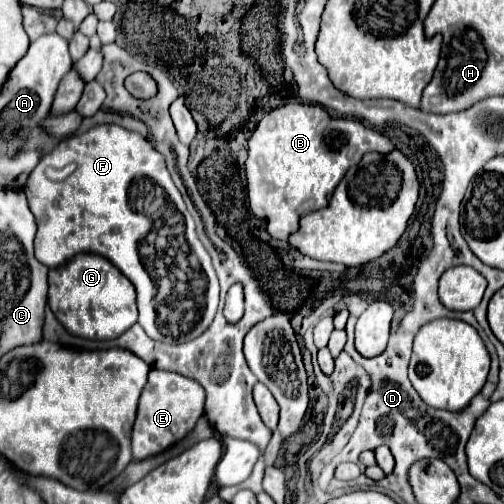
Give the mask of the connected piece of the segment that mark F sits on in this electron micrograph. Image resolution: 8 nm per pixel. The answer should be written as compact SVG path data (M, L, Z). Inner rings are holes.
M98 125L92 127L86 133L70 135L62 139L50 153L46 153L40 163L34 167L34 171L28 177L28 183L24 187L24 193L28 197L30 209L36 217L38 233L34 239L34 249L36 249L36 259L44 263L48 269L56 269L66 265L70 257L78 253L98 253L100 257L106 257L116 265L136 287L138 293L138 323L146 331L148 337L156 341L164 341L166 337L158 331L156 327L156 303L154 303L154 283L150 275L146 273L140 257L138 257L138 243L148 235L152 229L152 221L142 215L142 205L146 187L138 187L140 179L150 179L158 187L162 187L168 195L168 199L174 203L174 207L182 213L184 217L184 227L186 227L186 241L190 243L192 253L196 255L202 273L208 279L208 289L206 289L206 307L202 311L202 319L198 323L198 333L194 337L202 335L208 325L212 323L216 309L218 309L218 277L214 273L212 261L208 251L202 247L202 243L196 237L194 231L194 221L190 213L184 207L182 195L176 189L174 181L170 179L170 173L166 169L164 157L146 141L146 137L126 131L120 125ZM66 163L76 163L76 171L66 179L66 181L50 181L44 171L46 167L58 167L62 169ZM136 183L136 193L130 195L128 203L128 191Z

